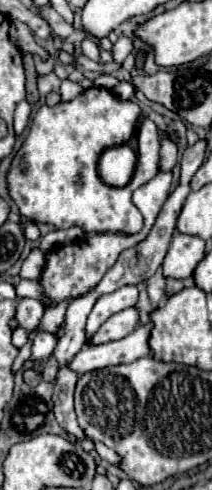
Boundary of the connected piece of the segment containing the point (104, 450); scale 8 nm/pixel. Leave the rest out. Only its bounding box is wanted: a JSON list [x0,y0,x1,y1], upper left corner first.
[93,441,121,465]

